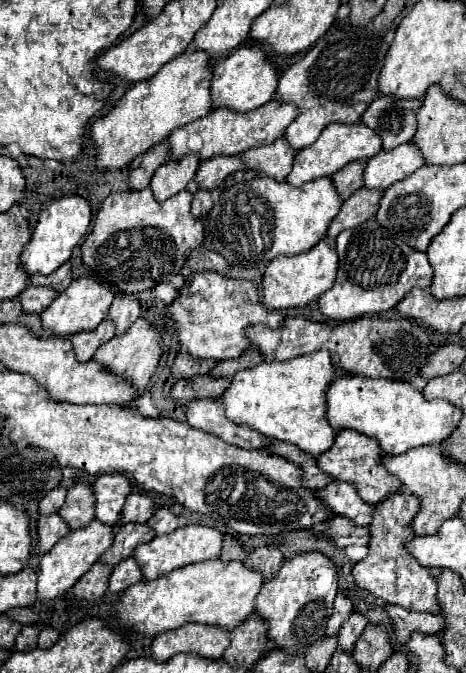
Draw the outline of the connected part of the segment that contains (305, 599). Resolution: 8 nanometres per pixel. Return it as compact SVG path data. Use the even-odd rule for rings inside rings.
M320 551L298 553L288 559L274 579L266 581L256 597L256 613L270 625L268 637L286 653L306 653L308 647L326 631L332 603L338 591L336 565Z

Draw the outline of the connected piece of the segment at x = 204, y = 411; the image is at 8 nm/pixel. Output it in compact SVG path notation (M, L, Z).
M194 399L186 403L186 421L192 427L218 435L226 443L240 445L244 449L266 449L272 443L266 435L260 435L250 427L232 423L224 415L224 407L220 407L220 403L216 403L214 399Z

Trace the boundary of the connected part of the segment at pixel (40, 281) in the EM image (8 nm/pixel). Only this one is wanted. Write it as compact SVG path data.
M64 263L60 269L56 269L50 275L32 275L30 281L32 281L32 285L52 287L52 289L56 289L56 291L62 293L72 283L72 265L70 263Z

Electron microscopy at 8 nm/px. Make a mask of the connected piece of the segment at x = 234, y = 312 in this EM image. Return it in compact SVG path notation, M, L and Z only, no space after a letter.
M198 271L190 275L190 287L184 285L180 289L180 297L170 305L170 315L176 321L182 349L194 357L216 361L236 359L250 347L250 339L246 337L250 325L264 323L276 329L286 321L280 311L264 307L256 283L224 277L216 271Z

